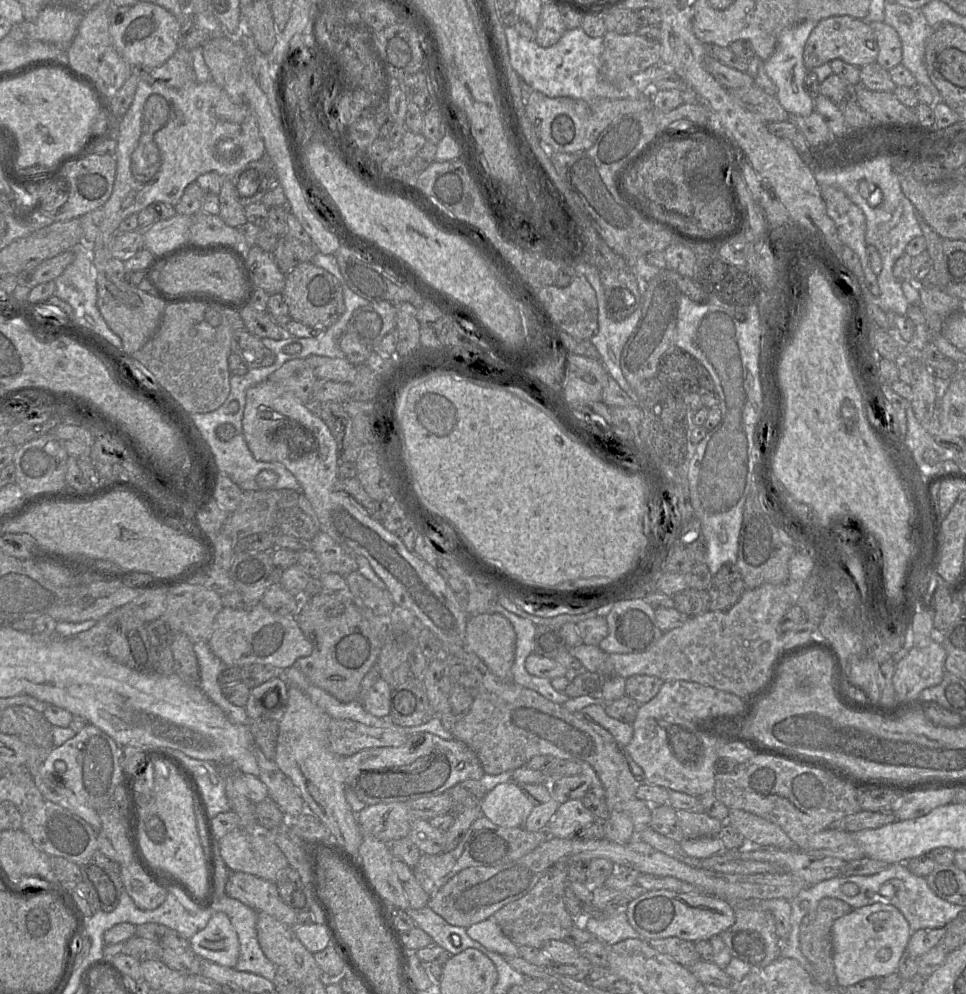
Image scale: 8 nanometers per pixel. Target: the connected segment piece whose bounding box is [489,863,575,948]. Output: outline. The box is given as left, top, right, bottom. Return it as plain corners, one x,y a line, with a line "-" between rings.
564,863
552,866
527,894
503,906
489,917
517,946
542,948
549,940
563,940
575,925
575,919
568,913
563,902
568,882
568,866

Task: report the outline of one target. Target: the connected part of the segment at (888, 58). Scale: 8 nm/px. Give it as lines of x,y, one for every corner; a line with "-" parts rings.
882,22
870,23
878,44
876,62
889,71
902,62
902,42
897,31

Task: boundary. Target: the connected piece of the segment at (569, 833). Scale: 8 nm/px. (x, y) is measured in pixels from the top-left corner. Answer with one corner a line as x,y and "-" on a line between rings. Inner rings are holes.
581,799
568,800
559,804
556,813
546,826
546,832
550,837
570,838
593,822
592,812
584,806

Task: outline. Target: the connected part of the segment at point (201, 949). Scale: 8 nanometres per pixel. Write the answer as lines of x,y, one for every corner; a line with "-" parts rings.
223,912
214,913
206,927
193,935
189,942
190,949
199,958
229,968
234,968
238,962
238,935
228,916

